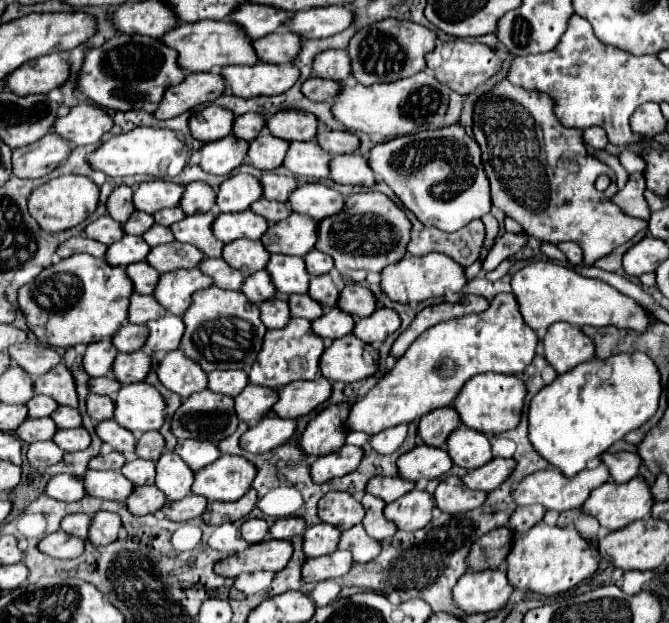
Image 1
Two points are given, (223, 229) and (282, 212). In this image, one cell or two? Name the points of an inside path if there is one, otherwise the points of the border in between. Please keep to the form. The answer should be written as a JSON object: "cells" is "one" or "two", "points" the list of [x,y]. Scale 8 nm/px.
{"cells":"two","points":[[251,210],[254,213],[257,213],[258,215],[264,217],[264,219],[267,219],[267,222],[269,224]]}

